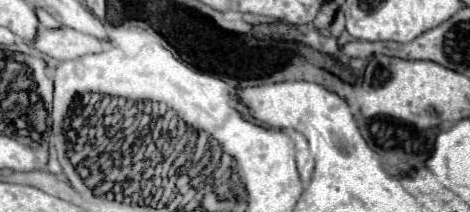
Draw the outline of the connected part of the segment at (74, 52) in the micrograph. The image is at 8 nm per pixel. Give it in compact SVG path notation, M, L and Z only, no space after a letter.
M38 27L36 39L32 45L54 59L76 59L88 53L100 53L102 45L98 39L84 35L76 29L70 27L60 27L60 29L44 29Z

